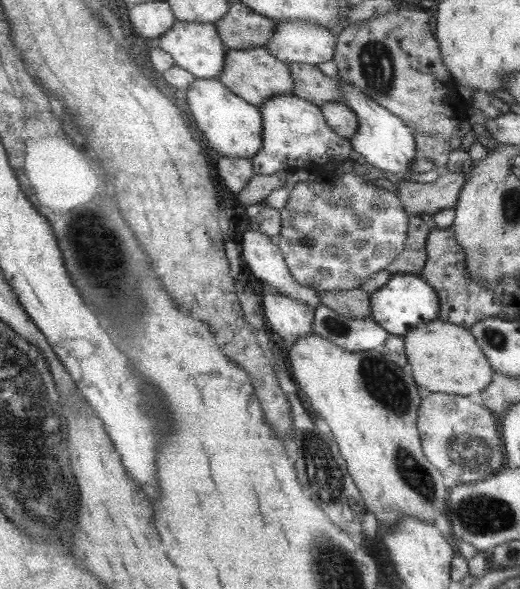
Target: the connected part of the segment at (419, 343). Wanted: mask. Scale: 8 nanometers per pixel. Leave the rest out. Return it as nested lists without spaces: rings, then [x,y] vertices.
[[[439,318],[412,328],[404,336],[404,341],[410,362],[409,370],[421,388],[432,393],[477,398],[493,382],[496,370],[468,328]]]

